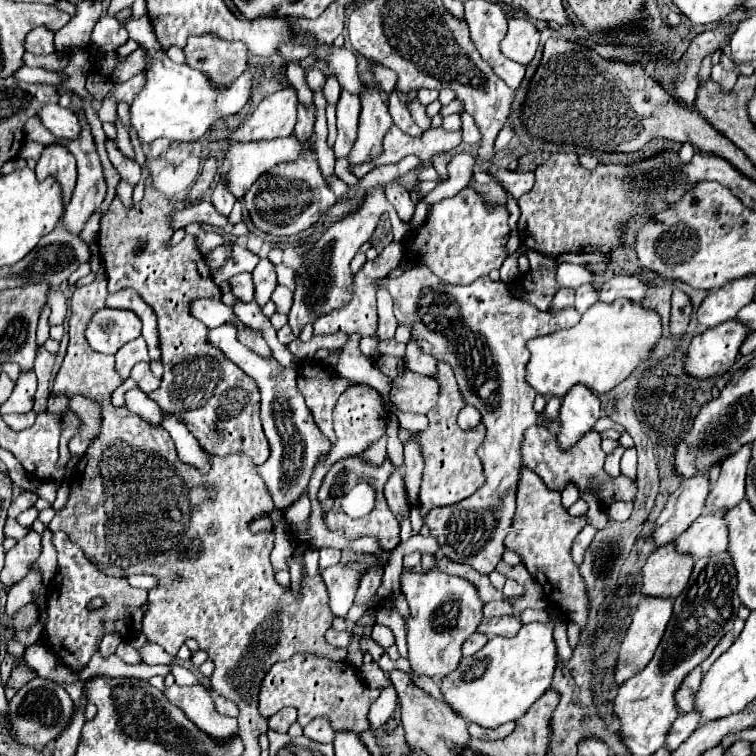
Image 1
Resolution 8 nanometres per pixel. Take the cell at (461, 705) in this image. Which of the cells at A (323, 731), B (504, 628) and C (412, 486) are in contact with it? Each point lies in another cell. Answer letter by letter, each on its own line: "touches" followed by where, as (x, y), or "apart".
A: apart
B: touches (505, 635)
C: apart

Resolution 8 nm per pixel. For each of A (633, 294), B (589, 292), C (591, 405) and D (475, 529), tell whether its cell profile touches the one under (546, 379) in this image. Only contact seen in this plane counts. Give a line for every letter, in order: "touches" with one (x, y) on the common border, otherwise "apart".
A: touches (618, 299)
B: touches (589, 307)
C: touches (583, 386)
D: touches (529, 353)

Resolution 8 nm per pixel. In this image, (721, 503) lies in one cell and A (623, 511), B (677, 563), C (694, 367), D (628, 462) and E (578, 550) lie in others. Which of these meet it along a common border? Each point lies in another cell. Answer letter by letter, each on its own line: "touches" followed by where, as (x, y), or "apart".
A: apart
B: apart
C: apart
D: apart
E: apart

